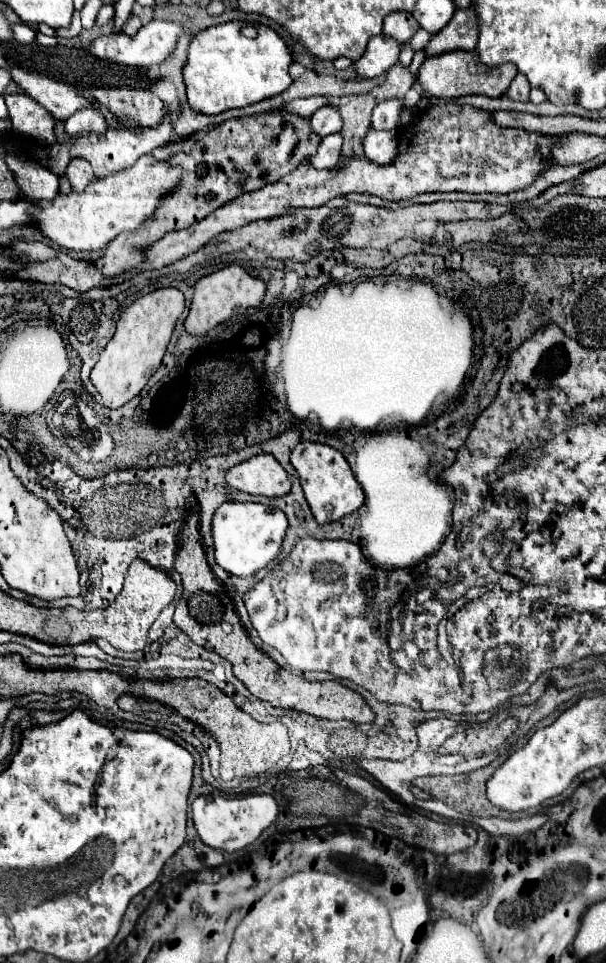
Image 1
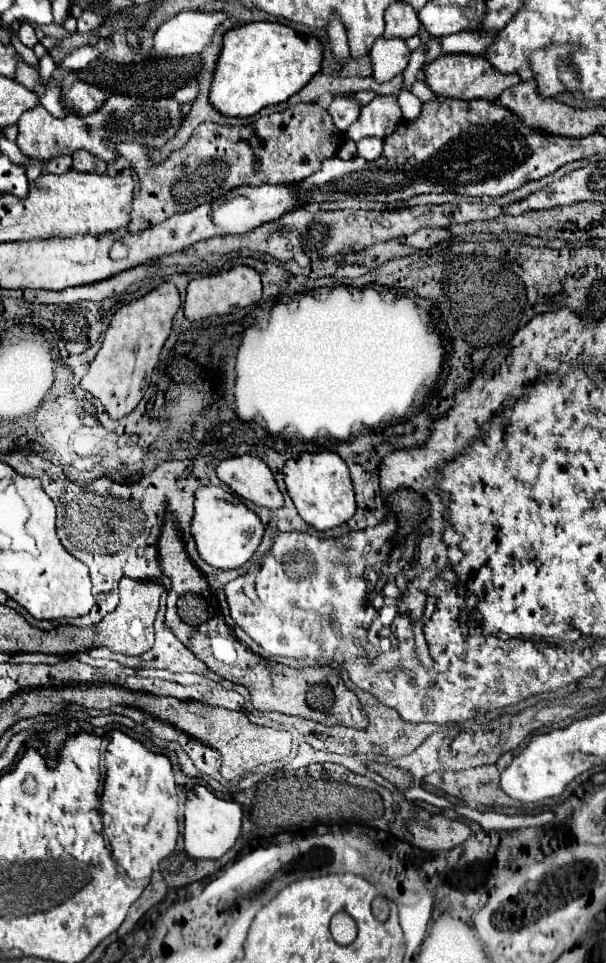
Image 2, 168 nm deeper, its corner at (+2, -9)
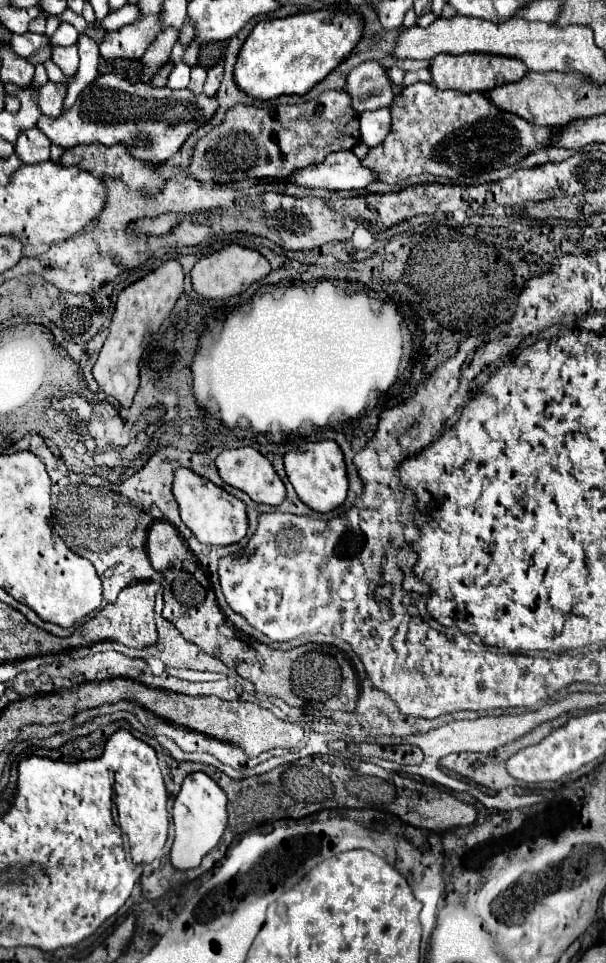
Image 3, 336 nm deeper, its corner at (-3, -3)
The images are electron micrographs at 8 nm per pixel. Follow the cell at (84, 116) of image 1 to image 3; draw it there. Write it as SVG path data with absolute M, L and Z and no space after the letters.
M72 44L72 46L52 46L52 60L62 70L62 74L66 78L76 76L78 64L80 64L78 46L76 44Z

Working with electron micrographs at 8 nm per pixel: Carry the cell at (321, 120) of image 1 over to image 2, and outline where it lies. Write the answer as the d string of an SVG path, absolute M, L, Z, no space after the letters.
M335 94L329 106L331 118L341 132L347 132L347 128L359 118L359 110L361 106L355 100L355 94Z

